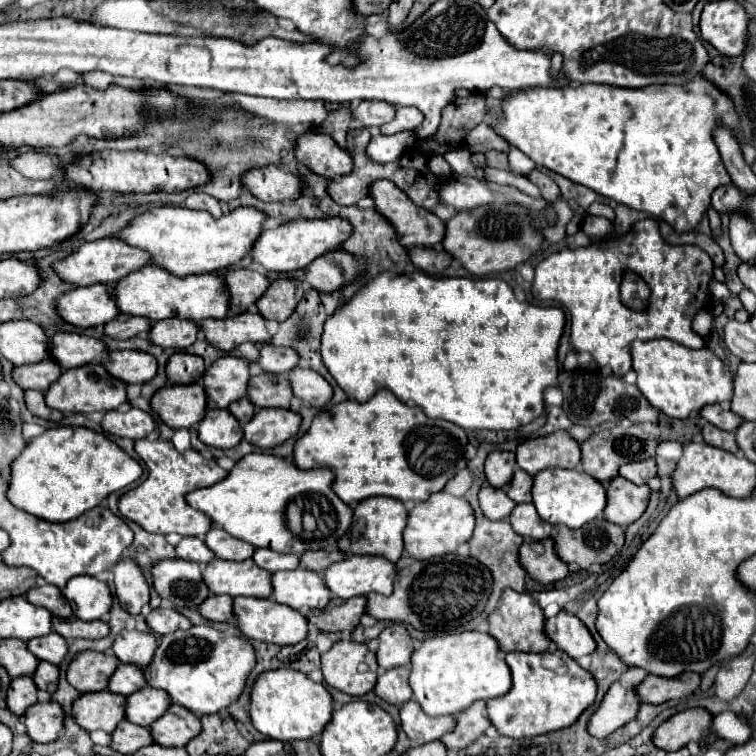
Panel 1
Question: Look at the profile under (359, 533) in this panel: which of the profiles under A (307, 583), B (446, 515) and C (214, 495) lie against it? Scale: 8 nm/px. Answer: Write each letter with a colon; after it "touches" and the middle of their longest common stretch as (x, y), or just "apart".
A: apart
B: touches (404, 530)
C: touches (348, 528)

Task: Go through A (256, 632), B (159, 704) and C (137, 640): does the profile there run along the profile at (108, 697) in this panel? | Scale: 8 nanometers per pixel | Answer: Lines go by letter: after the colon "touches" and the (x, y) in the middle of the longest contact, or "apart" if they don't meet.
A: apart
B: touches (125, 708)
C: apart

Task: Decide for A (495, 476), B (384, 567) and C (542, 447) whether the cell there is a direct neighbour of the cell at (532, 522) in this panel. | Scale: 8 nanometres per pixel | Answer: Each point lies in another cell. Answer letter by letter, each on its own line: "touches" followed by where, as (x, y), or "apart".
A: apart
B: apart
C: apart

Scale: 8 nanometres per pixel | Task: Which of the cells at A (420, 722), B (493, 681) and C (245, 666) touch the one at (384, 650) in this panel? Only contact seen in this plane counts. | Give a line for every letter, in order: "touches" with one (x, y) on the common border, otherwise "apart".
A: apart
B: touches (411, 657)
C: apart

